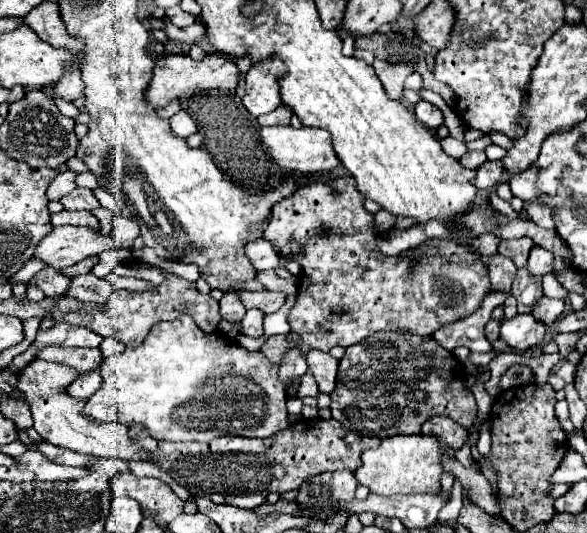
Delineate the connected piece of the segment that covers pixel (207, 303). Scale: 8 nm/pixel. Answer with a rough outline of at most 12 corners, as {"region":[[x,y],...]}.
{"region":[[166,270],[146,292],[114,290],[94,314],[60,322],[140,346],[162,320],[190,314],[206,334],[218,302]]}

